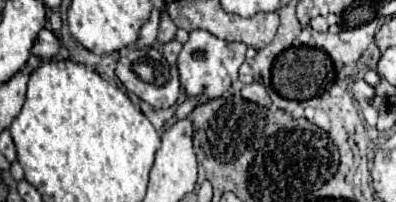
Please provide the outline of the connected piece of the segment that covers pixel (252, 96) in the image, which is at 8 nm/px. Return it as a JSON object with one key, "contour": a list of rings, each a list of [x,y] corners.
{"contour":[[[253,82],[253,84],[245,86],[241,90],[241,96],[255,102],[255,104],[259,104],[259,106],[271,106],[271,98],[269,98],[268,90],[263,84]]]}

